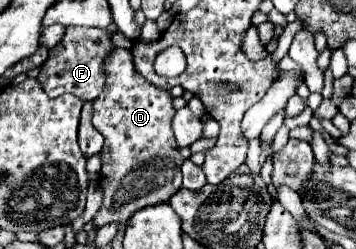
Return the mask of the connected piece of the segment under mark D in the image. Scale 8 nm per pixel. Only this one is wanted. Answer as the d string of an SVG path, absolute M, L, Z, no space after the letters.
M114 48L106 60L106 88L102 96L94 100L94 128L104 136L102 146L102 170L100 186L104 202L94 216L96 228L110 222L126 222L134 212L146 206L168 202L170 196L182 186L180 166L184 158L178 152L178 144L170 130L174 116L172 96L168 90L154 88L148 80L142 80L134 68L130 50Z

